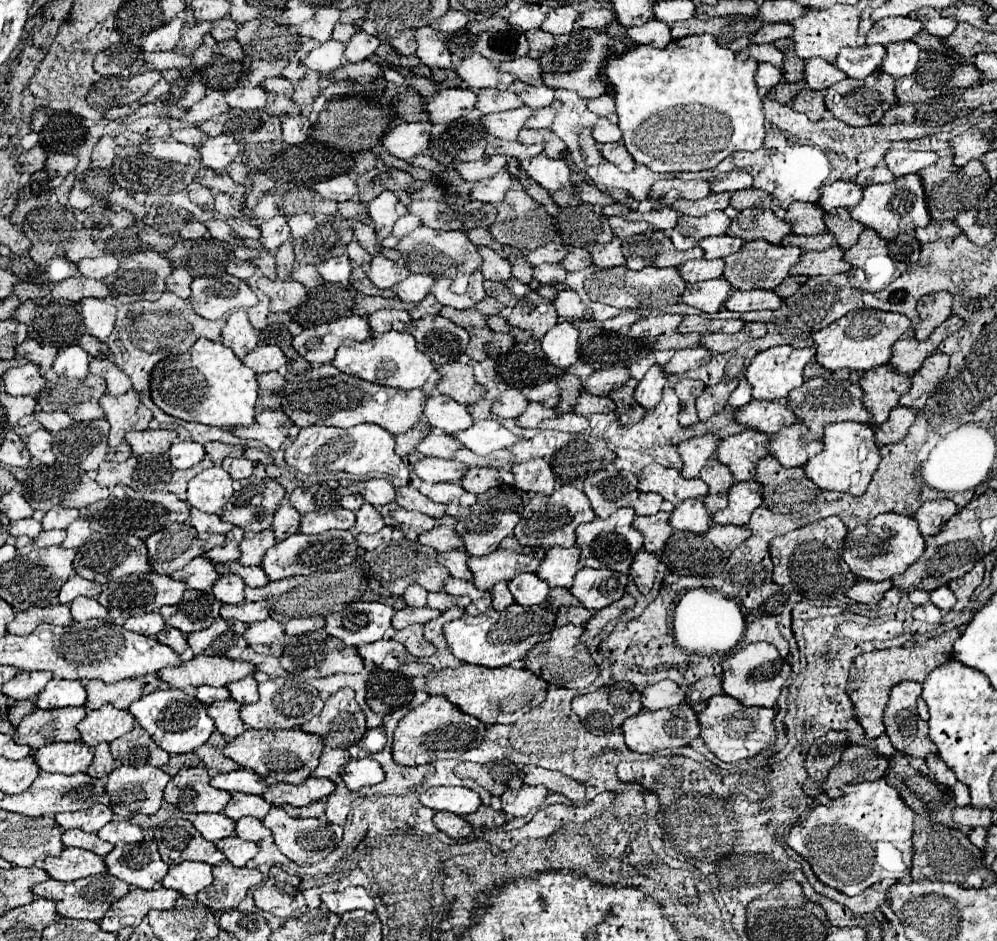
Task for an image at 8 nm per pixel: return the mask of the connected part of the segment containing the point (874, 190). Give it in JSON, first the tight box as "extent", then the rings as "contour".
{"extent":[851,174,931,240],"contour":[[[907,174],[901,178],[895,178],[893,182],[885,184],[873,184],[863,190],[863,200],[851,208],[851,216],[859,220],[861,224],[873,228],[883,238],[893,240],[895,236],[903,232],[911,232],[919,226],[931,224],[931,214],[927,208],[927,196],[923,192],[923,180],[919,174]]]}

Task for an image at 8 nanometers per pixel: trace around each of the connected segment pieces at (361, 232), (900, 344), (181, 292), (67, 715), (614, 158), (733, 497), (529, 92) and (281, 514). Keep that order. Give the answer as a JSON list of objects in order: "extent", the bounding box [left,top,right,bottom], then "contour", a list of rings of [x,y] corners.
[{"extent":[351,222,381,256],"contour":[[[351,222],[351,228],[355,232],[355,238],[359,240],[359,244],[371,254],[371,256],[379,256],[381,254],[381,244],[377,240],[377,232],[373,226],[363,224],[363,222]]]},{"extent":[889,316,965,374],"contour":[[[951,316],[947,318],[939,328],[935,328],[935,332],[927,338],[927,340],[897,340],[895,348],[893,348],[893,356],[889,360],[889,364],[893,364],[893,368],[897,372],[903,374],[915,374],[923,362],[937,352],[939,344],[949,336],[959,332],[965,326],[965,320],[959,316]]]},{"extent":[167,268,191,298],"contour":[[[175,268],[173,276],[167,280],[167,288],[175,292],[179,298],[189,298],[191,296],[191,274],[183,268]]]},{"extent":[13,708,85,750],"contour":[[[85,708],[35,710],[21,720],[13,740],[17,744],[27,744],[33,750],[53,742],[77,742],[81,740],[77,724],[85,718],[85,714]]]},{"extent":[601,142,635,172],"contour":[[[617,142],[617,144],[605,144],[601,146],[601,152],[603,152],[603,158],[617,164],[623,172],[631,172],[631,168],[635,168],[635,160],[629,156],[627,148],[623,146],[623,142]]]},{"extent":[713,480,763,526],"contour":[[[757,480],[737,482],[729,494],[729,506],[713,514],[713,524],[747,526],[755,508],[763,504],[763,486]]]},{"extent":[511,82,553,108],"contour":[[[517,82],[515,86],[511,86],[511,90],[515,90],[523,98],[523,102],[531,108],[551,106],[553,102],[553,90],[549,86],[531,86],[531,84]]]},{"extent":[273,504,301,540],"contour":[[[281,504],[281,508],[275,512],[275,520],[273,520],[273,530],[277,540],[285,540],[291,534],[299,532],[299,522],[301,522],[301,514],[291,506],[291,504]]]}]

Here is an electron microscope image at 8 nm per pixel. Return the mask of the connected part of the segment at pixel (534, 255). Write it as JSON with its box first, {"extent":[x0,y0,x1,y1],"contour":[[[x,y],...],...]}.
{"extent":[527,242,567,266],"contour":[[[553,242],[527,252],[527,262],[531,262],[531,266],[539,266],[543,262],[561,262],[565,256],[567,256],[567,246],[561,242]]]}

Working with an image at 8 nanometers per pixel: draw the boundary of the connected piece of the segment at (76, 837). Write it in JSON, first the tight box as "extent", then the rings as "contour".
{"extent":[63,830,115,856],"contour":[[[65,830],[63,832],[63,844],[65,846],[79,846],[83,850],[91,850],[99,856],[107,856],[115,846],[109,842],[103,842],[97,834],[89,834],[83,830]]]}

